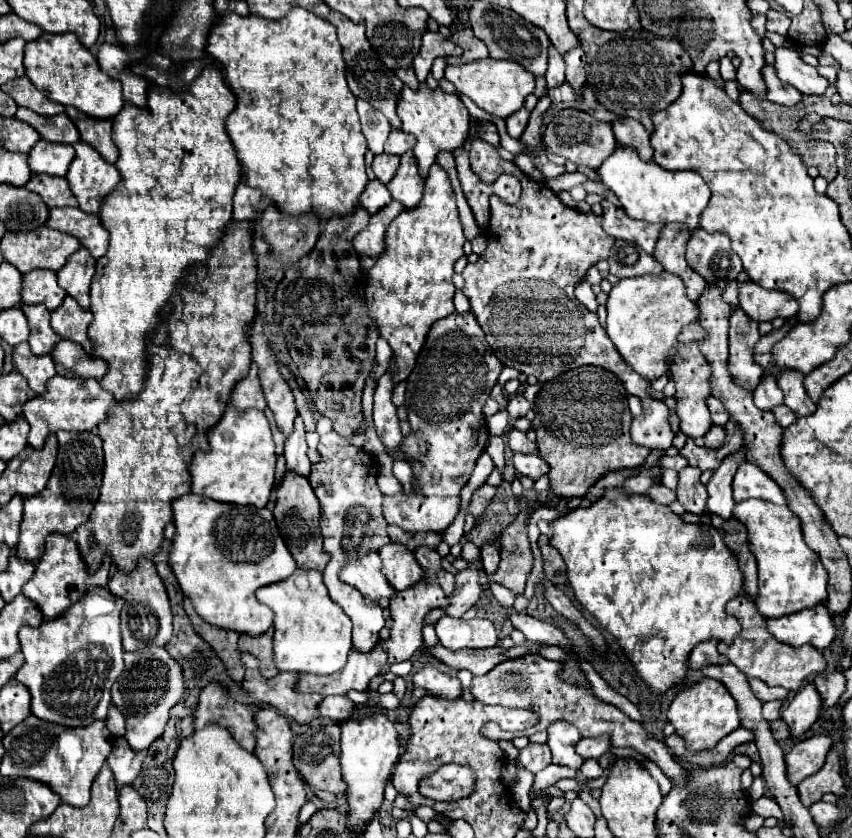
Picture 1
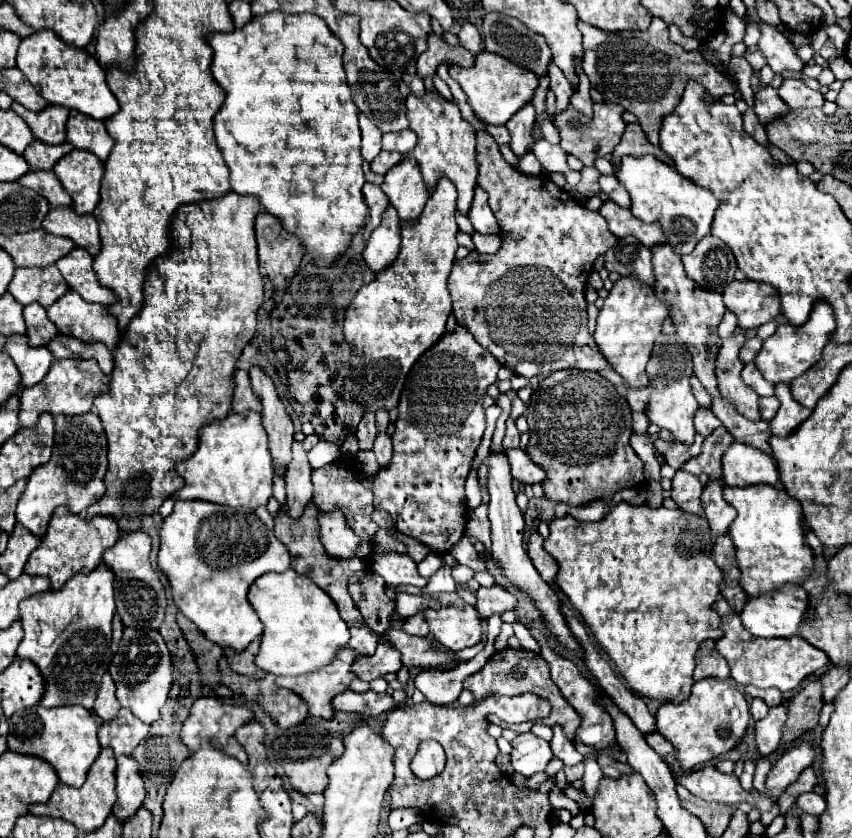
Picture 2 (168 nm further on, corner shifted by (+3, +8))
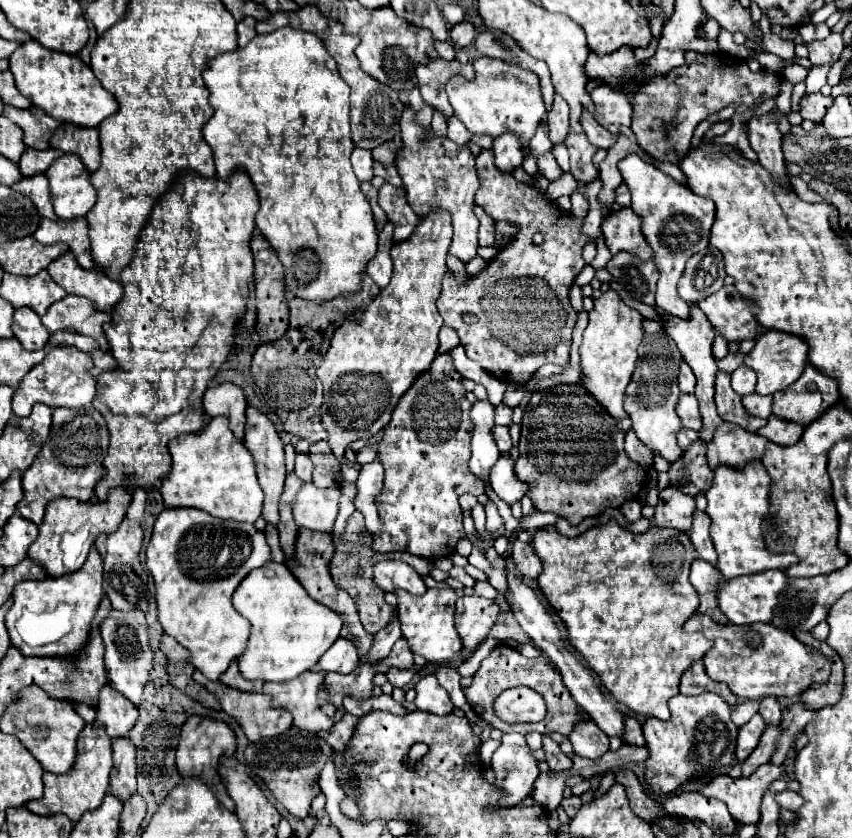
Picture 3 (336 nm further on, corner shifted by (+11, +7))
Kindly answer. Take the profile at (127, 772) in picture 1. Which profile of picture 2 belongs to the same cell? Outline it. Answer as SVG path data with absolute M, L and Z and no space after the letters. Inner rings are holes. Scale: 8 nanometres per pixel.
M122 708L112 722L102 722L98 728L98 740L102 746L114 750L116 756L130 756L132 750L140 744L148 734L148 724L138 720L132 710Z

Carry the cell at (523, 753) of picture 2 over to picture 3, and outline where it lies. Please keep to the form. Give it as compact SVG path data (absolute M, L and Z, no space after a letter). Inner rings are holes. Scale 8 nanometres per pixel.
M520 733L502 737L502 745L492 755L492 771L496 775L494 785L506 793L504 805L516 805L530 795L540 775L538 761Z

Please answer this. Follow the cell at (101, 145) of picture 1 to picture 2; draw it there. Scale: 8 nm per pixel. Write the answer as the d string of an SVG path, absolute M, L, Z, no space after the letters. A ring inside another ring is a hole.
M70 110L68 124L66 124L66 142L70 142L78 150L94 152L102 162L108 158L114 140L106 132L102 120L88 118L76 110Z

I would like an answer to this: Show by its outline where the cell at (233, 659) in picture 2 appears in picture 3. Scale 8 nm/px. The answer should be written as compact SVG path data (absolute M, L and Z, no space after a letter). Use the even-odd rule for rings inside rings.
M234 659L230 663L230 667L220 675L220 681L234 687L234 689L240 689L240 691L262 691L262 681L248 681L240 675L238 659Z

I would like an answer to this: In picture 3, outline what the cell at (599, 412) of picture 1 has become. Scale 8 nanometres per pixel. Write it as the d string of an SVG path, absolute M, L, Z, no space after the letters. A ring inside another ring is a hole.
M560 383L552 389L534 391L522 413L520 457L514 465L516 475L528 483L528 497L538 511L554 511L572 525L588 517L600 515L608 507L620 507L624 501L636 499L646 483L646 471L624 451L624 431L604 407L582 391L582 383Z

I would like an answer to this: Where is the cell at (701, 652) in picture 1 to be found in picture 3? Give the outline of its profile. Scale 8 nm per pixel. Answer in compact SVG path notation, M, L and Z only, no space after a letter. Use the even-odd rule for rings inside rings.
M696 661L692 663L692 667L682 675L680 679L680 693L682 695L700 695L704 691L712 691L718 695L724 695L724 699L728 699L730 705L736 703L736 697L728 691L728 687L724 687L724 683L716 683L712 681L706 671L704 671L704 661Z

